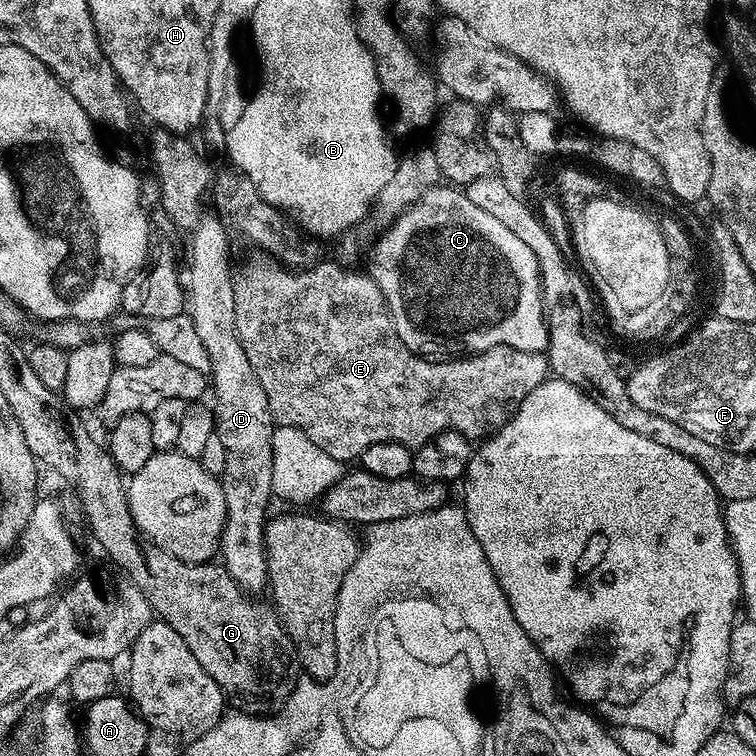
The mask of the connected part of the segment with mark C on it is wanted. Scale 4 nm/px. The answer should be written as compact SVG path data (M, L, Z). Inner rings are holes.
M459 187L427 188L422 194L422 198L413 202L399 218L387 225L377 236L380 237L377 238L376 245L372 248L370 275L378 286L378 290L382 290L384 301L388 303L388 312L392 315L398 338L411 352L425 358L459 358L465 353L485 352L498 346L510 346L514 350L530 350L531 352L544 352L547 349L548 325L540 289L540 271L538 262L534 258L534 250L530 250L530 246L526 246L526 242L521 242L507 226L502 226L502 222L498 222L498 218L493 218L490 214L486 214L486 210L474 206L474 202L470 202L468 195Z

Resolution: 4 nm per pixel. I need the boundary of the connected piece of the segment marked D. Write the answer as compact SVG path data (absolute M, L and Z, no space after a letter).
M201 219L192 236L192 257L186 268L186 312L191 316L199 341L206 346L210 360L210 396L216 399L214 415L216 436L226 448L226 470L222 477L228 517L220 535L219 559L225 572L234 578L242 591L260 594L269 587L268 555L264 553L264 511L274 500L274 452L272 430L274 421L266 390L254 374L254 366L246 359L246 350L238 342L234 314L233 271L228 270L228 236L219 219Z

